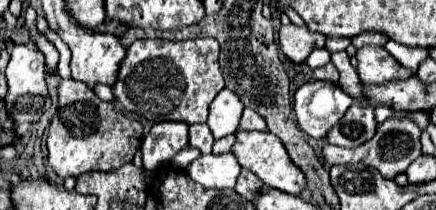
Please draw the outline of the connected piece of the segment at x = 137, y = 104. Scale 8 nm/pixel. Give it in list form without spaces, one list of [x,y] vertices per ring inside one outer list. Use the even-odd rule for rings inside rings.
[[[197,38],[197,40],[135,40],[127,48],[127,56],[123,58],[117,74],[117,82],[111,86],[115,100],[127,112],[137,116],[145,116],[149,122],[165,122],[177,120],[185,124],[206,123],[209,115],[209,104],[219,94],[223,84],[223,74],[219,68],[219,42],[215,38]]]

